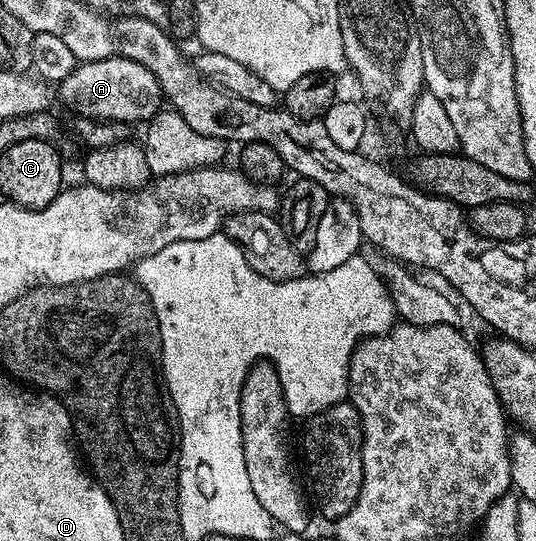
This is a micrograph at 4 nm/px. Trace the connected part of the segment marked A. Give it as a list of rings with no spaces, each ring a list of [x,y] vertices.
[[[114,56],[78,64],[71,72],[71,76],[67,76],[67,80],[60,82],[59,98],[60,101],[62,98],[74,110],[74,115],[83,118],[95,118],[103,122],[127,122],[130,124],[141,122],[140,124],[145,124],[148,123],[149,119],[154,118],[163,106],[159,80],[155,80],[155,76],[151,72],[147,72],[147,68],[143,68],[135,60],[124,56]]]

